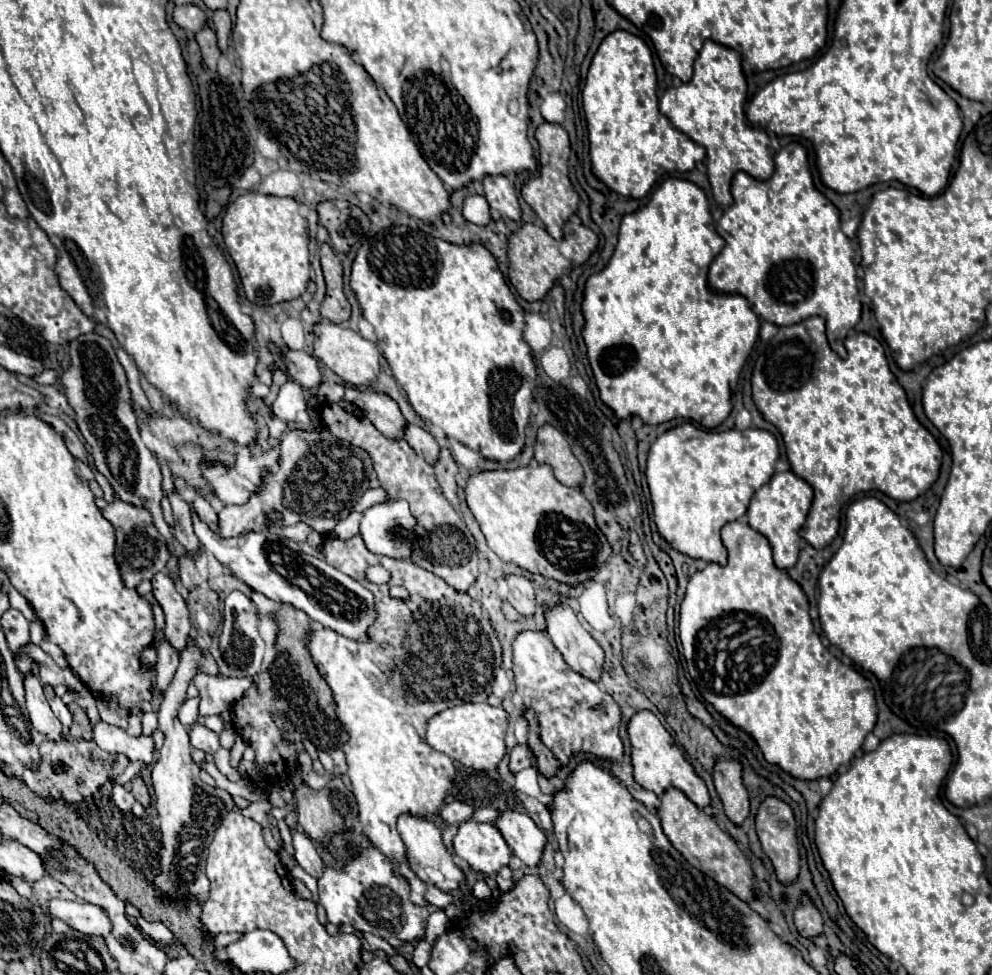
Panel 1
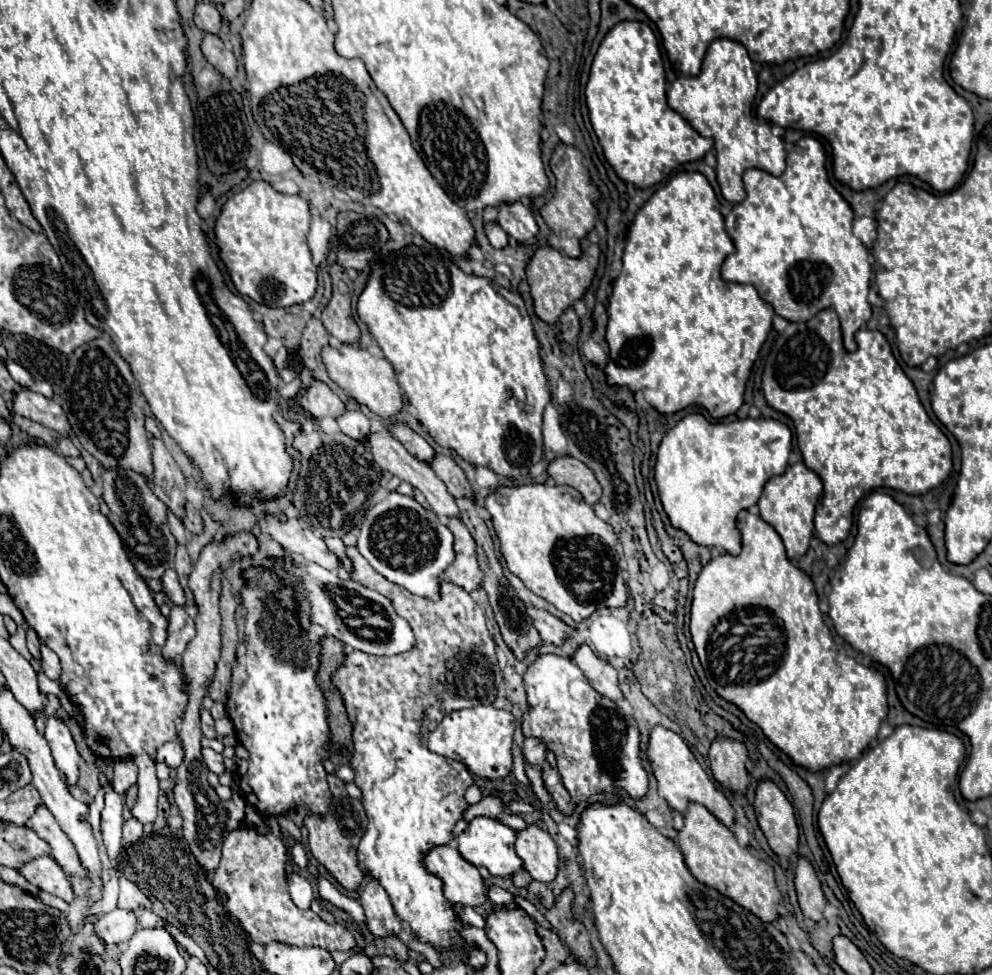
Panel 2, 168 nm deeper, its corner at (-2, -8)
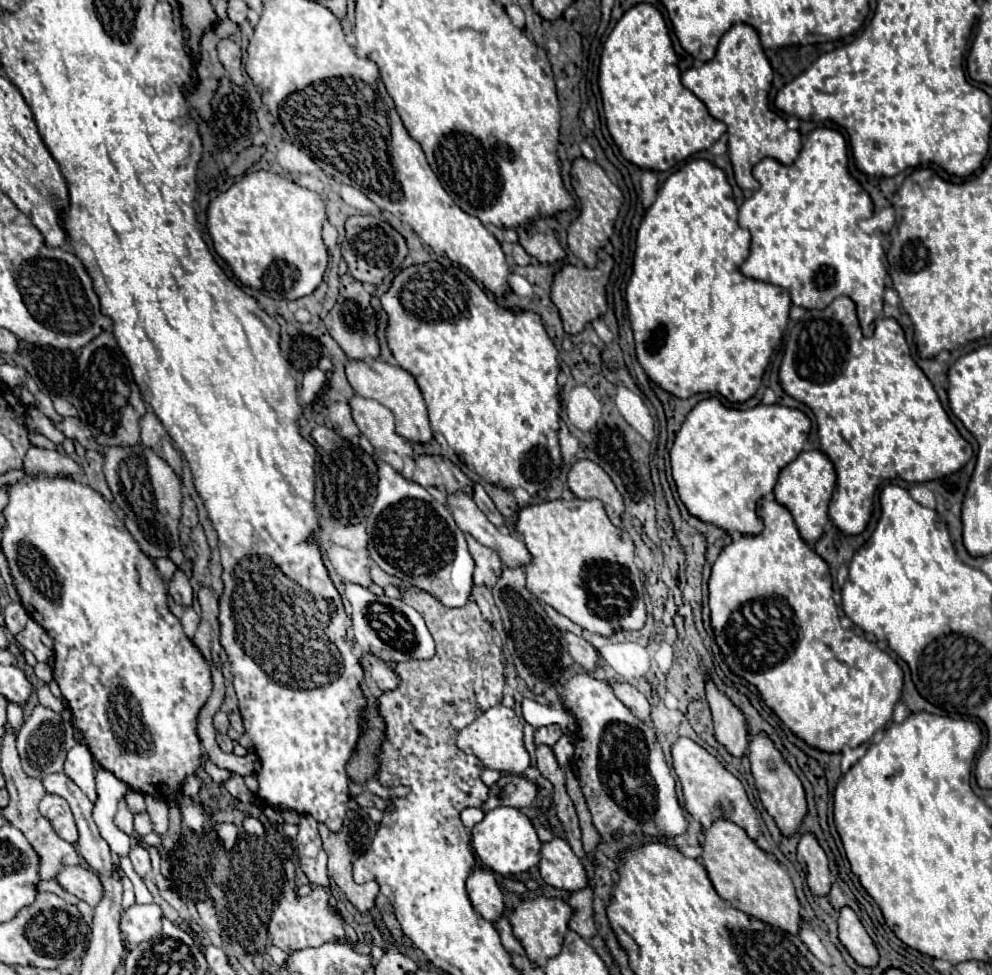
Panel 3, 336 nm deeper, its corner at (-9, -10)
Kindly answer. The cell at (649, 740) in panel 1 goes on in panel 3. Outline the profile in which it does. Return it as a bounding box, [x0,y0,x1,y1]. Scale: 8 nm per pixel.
[672,738,760,840]

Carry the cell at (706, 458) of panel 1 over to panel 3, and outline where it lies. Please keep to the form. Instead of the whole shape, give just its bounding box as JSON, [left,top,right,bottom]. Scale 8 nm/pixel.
[670,398,810,534]

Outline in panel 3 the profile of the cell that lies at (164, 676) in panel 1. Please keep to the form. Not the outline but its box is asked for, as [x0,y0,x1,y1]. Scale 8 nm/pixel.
[168,568,192,606]

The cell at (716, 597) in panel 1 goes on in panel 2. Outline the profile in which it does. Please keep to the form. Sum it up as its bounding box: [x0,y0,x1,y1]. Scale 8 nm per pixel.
[689,510,889,772]

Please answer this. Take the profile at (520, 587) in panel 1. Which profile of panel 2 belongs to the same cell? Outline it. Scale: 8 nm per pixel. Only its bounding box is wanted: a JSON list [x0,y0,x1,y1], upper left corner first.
[527,606,567,644]

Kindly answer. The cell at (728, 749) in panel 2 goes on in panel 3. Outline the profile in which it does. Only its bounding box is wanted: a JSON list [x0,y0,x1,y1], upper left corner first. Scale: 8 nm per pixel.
[704,674,748,756]

